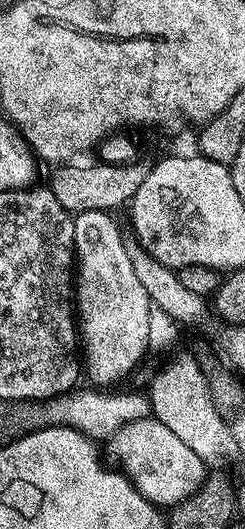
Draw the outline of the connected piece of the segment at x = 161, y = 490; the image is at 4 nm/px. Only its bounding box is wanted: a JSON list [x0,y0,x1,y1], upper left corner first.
[107,415,206,507]

